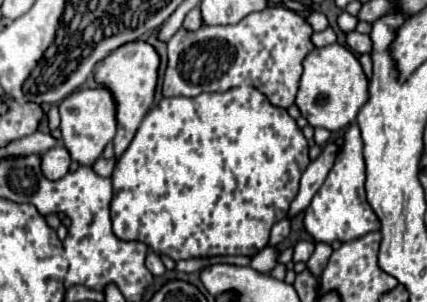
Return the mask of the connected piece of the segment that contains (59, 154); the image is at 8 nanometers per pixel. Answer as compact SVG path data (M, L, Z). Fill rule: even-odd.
M55 145L41 155L41 171L47 179L53 179L53 181L61 179L69 171L69 163L71 159L63 145Z

